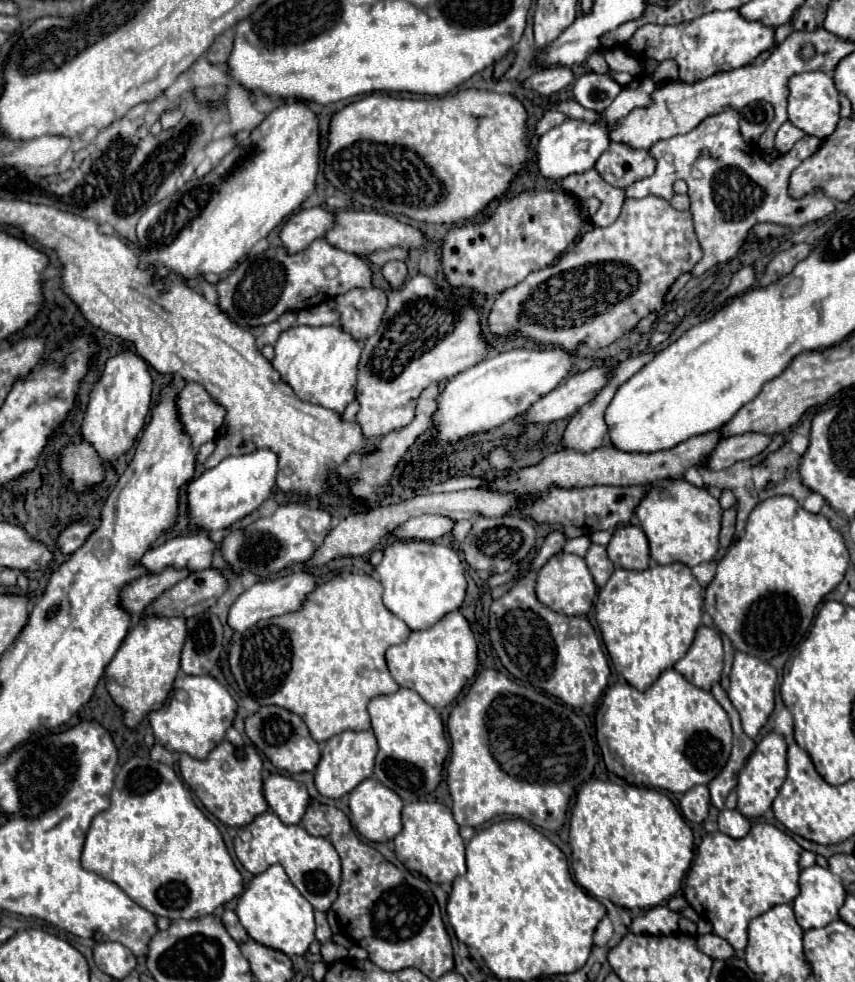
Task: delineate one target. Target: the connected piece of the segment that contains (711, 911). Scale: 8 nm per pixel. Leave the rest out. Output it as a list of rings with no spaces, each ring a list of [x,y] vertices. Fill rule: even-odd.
[[[754,824],[740,840],[710,832],[702,838],[686,876],[684,898],[700,918],[712,924],[714,934],[728,940],[736,952],[742,952],[748,942],[748,922],[772,906],[792,902],[798,896],[800,854],[802,848],[772,824]]]

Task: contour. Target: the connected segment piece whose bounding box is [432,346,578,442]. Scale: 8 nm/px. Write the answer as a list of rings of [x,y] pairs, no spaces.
[[[556,346],[514,348],[482,360],[480,364],[452,378],[438,396],[434,424],[438,434],[434,442],[456,442],[468,434],[492,430],[528,410],[540,396],[554,390],[578,362],[578,350]]]

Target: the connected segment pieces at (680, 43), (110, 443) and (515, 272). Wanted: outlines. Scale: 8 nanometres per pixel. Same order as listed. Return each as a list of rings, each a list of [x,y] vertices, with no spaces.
[[[738,10],[726,12],[710,12],[692,22],[676,24],[676,26],[658,26],[646,24],[642,26],[632,40],[628,40],[626,50],[632,56],[638,52],[646,58],[662,60],[676,60],[680,66],[680,80],[682,82],[698,82],[704,80],[720,70],[732,70],[746,64],[752,64],[762,52],[776,46],[776,28],[766,26],[762,22],[746,20]]]
[[[124,350],[106,360],[104,372],[90,392],[90,402],[82,422],[82,438],[96,448],[104,462],[118,458],[132,448],[134,438],[144,428],[144,420],[150,410],[150,394],[152,376],[148,364],[134,350]]]
[[[522,192],[512,200],[502,200],[494,216],[484,224],[466,224],[446,234],[442,248],[444,274],[454,286],[468,286],[484,296],[496,296],[522,282],[530,272],[552,264],[580,232],[578,202],[572,194]]]

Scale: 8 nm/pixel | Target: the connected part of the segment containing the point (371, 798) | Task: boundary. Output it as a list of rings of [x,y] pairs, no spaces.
[[[366,778],[350,792],[350,822],[370,842],[392,840],[400,828],[402,800],[384,784]]]

